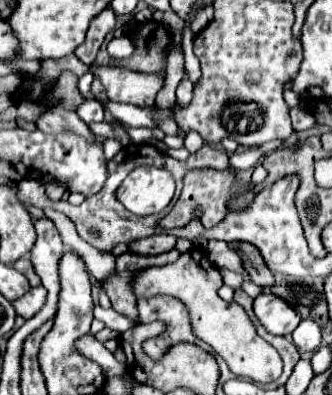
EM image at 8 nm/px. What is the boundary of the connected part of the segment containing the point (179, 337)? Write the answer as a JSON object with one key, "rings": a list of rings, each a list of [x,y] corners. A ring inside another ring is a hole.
{"rings":[[[154,296],[154,298],[136,298],[138,308],[138,322],[154,322],[162,320],[168,324],[166,330],[159,337],[147,340],[143,344],[143,350],[153,360],[159,360],[166,346],[172,342],[196,342],[198,346],[206,348],[206,342],[200,342],[200,338],[194,336],[190,326],[190,312],[178,298],[166,298],[166,296]]]}

